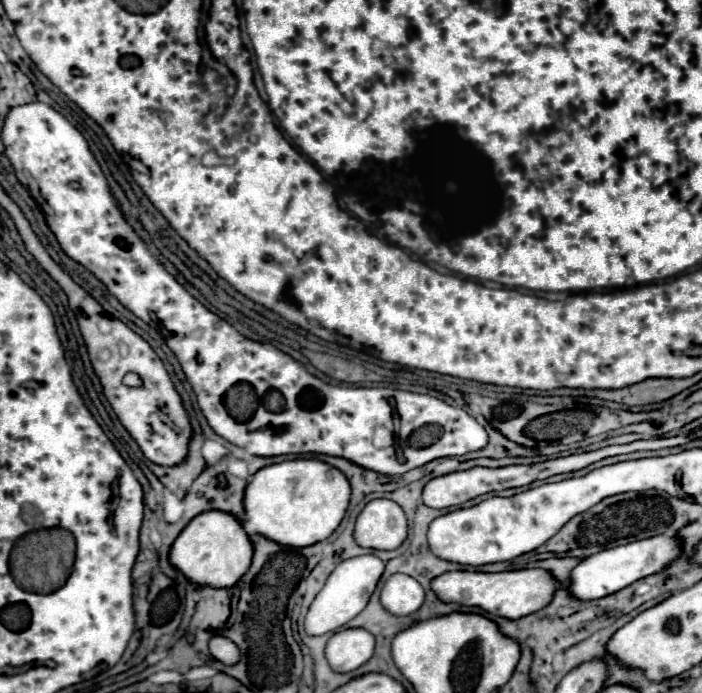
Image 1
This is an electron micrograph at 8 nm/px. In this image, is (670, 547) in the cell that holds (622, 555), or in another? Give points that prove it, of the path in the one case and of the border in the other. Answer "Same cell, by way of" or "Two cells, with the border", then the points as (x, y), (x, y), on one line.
Same cell, by way of (646, 550)

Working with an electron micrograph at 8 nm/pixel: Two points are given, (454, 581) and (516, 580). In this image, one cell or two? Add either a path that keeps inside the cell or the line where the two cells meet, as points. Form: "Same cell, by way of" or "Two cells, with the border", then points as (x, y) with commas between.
Same cell, by way of (473, 585)

